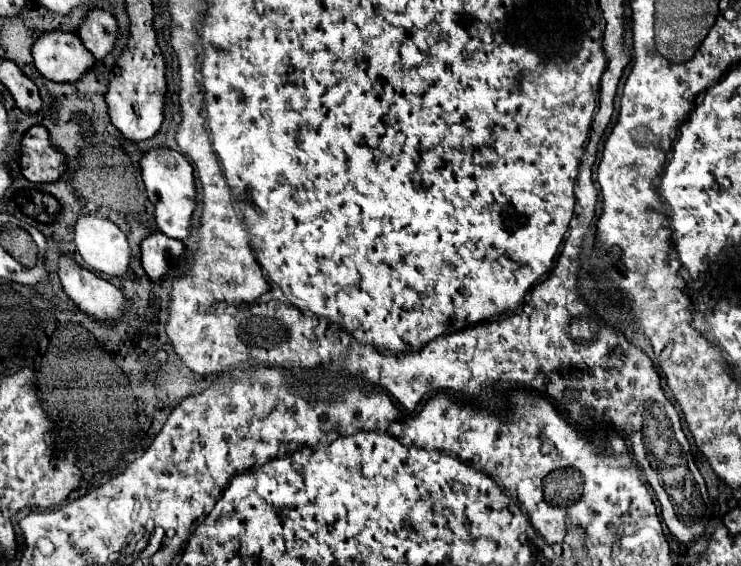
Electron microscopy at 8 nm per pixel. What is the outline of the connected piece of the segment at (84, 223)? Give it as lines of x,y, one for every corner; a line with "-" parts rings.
82,216
74,226
74,242
82,260
108,276
124,276
130,264
130,246
126,234
100,216

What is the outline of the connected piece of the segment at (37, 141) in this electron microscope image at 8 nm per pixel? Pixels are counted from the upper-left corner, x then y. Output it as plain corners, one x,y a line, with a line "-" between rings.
32,126
22,140
22,174
30,182
58,182
66,172
66,156
52,144
44,126

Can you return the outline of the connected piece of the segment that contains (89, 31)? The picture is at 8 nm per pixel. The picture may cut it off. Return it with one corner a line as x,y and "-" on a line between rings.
92,10
86,22
80,26
78,36
82,44
94,54
96,60
106,58
114,50
118,38
118,20
106,10

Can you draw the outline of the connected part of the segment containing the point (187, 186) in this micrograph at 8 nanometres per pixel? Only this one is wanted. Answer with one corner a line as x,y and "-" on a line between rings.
158,148
150,150
142,156
142,180
146,186
146,194
156,208
156,224
158,228
176,240
188,240
192,228
192,214
196,208
196,186
194,186
194,170
190,162
176,150

